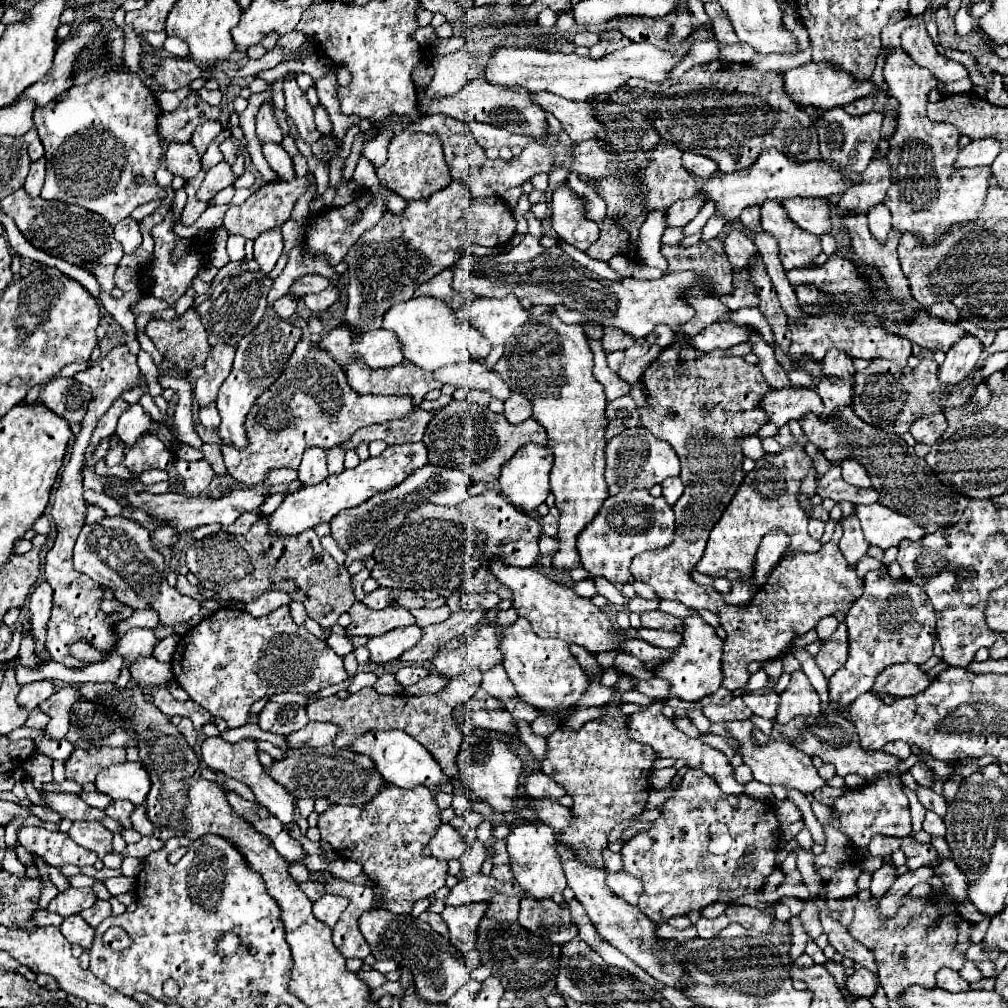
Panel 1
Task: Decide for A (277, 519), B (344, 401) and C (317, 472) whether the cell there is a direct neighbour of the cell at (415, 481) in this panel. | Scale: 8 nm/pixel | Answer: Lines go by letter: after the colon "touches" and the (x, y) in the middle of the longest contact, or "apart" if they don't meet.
A: touches (378, 492)
B: apart
C: apart

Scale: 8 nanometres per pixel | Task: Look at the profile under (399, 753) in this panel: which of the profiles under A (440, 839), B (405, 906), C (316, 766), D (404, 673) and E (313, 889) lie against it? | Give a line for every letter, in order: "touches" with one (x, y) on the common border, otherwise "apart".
A: apart
B: touches (411, 788)
C: touches (373, 762)
D: apart
E: apart

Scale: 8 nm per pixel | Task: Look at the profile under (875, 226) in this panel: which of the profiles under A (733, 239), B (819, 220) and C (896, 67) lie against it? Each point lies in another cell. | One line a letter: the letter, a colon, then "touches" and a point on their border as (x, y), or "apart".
A: apart
B: apart
C: touches (889, 213)

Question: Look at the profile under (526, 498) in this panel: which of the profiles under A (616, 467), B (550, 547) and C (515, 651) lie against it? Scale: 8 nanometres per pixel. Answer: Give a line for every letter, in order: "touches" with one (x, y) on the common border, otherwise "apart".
A: apart
B: apart
C: apart

